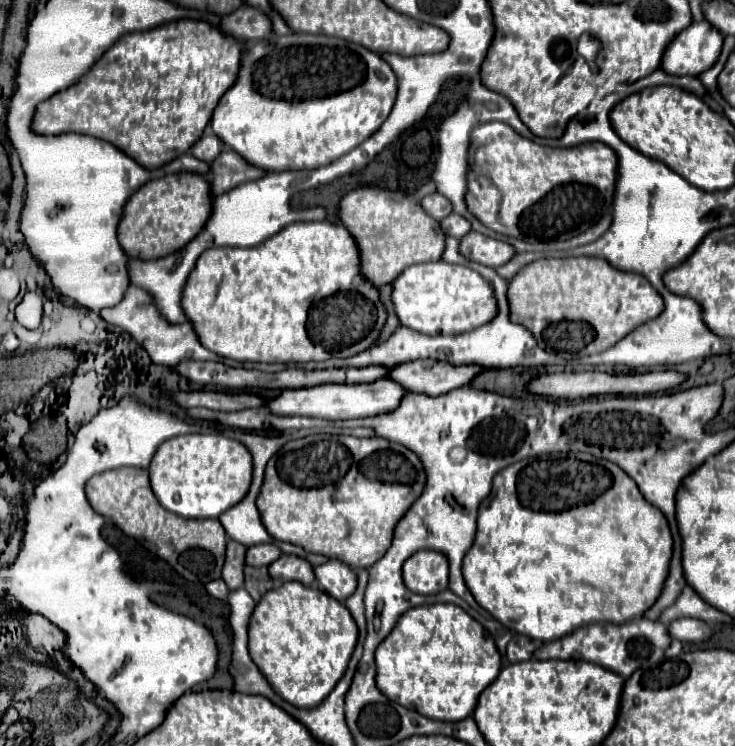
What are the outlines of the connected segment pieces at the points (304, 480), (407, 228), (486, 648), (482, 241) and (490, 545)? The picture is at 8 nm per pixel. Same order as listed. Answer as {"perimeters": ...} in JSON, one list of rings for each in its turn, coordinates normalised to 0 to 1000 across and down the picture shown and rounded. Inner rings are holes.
{"perimeters":[[[[424,582],[408,590],[397,590],[381,601],[362,625],[359,649],[348,670],[356,702],[370,721],[405,729],[416,740],[441,743],[446,748],[465,751],[479,764],[503,761],[517,751],[533,727],[541,697],[550,694],[555,678],[561,678],[580,654],[580,633],[566,606],[531,595],[528,590],[482,587],[468,582]]],[[[490,249],[479,257],[473,257],[465,271],[463,271],[463,295],[473,306],[473,311],[482,316],[487,332],[490,332],[490,346],[493,346],[493,365],[495,370],[512,381],[533,381],[550,359],[571,351],[593,351],[601,346],[604,332],[607,332],[607,314],[599,303],[596,295],[588,295],[571,276],[571,271],[550,263],[547,257],[533,257],[525,252],[514,249]]],[[[585,810],[569,812],[550,820],[528,850],[528,855],[512,871],[512,917],[522,933],[547,944],[550,949],[566,952],[580,962],[604,965],[604,968],[626,968],[642,960],[648,949],[648,938],[669,912],[675,912],[675,901],[683,895],[683,879],[672,863],[672,858],[659,847],[659,842],[637,826],[620,810]]],[[[639,311],[629,319],[626,338],[634,346],[642,346],[645,351],[667,357],[667,359],[680,359],[683,354],[697,349],[697,343],[702,340],[699,330],[694,330],[691,324],[672,322],[650,311]]],[[[773,606],[773,609],[746,609],[735,614],[718,614],[707,617],[702,622],[688,625],[683,633],[672,638],[669,660],[667,665],[653,676],[650,686],[650,713],[642,735],[631,745],[629,756],[629,769],[637,783],[637,791],[648,802],[648,807],[664,818],[675,831],[680,831],[688,842],[713,850],[727,858],[737,861],[751,861],[759,858],[762,853],[778,850],[784,842],[800,839],[800,836],[852,836],[863,828],[871,828],[887,810],[895,804],[903,777],[909,775],[909,751],[914,751],[914,713],[909,705],[909,697],[903,689],[887,678],[873,660],[868,657],[865,646],[846,633],[841,622],[833,622],[830,617],[803,611],[797,606]]]]}

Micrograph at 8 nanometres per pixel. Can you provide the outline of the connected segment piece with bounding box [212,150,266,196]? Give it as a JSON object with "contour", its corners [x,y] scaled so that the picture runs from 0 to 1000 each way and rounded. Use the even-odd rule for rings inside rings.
{"contour":[[[305,201],[299,209],[288,217],[288,260],[299,263],[332,244],[351,241],[354,236],[362,233],[362,228],[343,223],[335,217],[324,204],[318,201]]]}

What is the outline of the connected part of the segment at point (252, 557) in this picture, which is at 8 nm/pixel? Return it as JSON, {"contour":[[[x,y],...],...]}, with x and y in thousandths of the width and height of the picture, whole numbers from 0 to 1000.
{"contour":[[[348,729],[340,732],[335,740],[337,759],[367,759],[373,751],[381,748],[381,735],[376,729]]]}

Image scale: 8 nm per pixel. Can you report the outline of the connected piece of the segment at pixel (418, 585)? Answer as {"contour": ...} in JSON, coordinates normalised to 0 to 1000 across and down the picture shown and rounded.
{"contour":[[[571,737],[547,759],[550,783],[566,796],[596,796],[610,788],[610,748],[590,737]]]}

